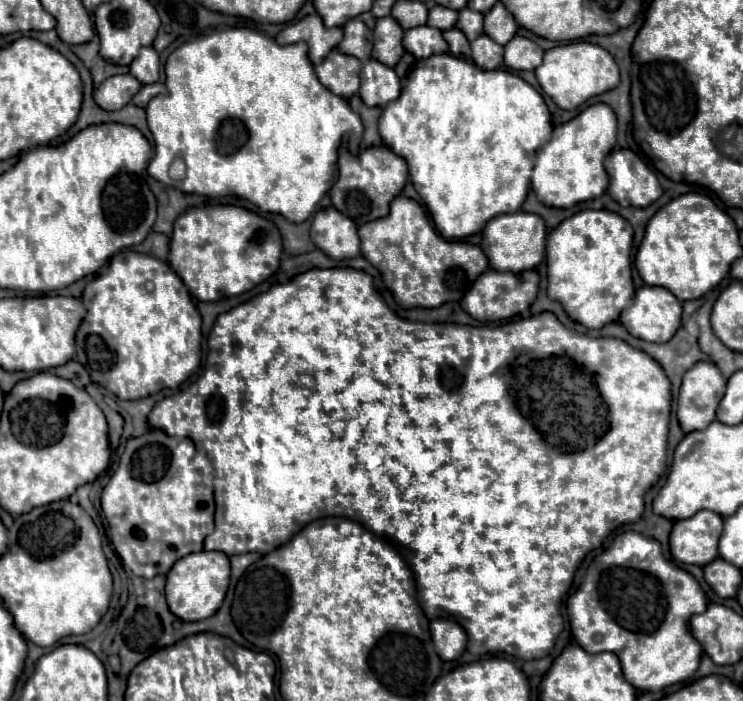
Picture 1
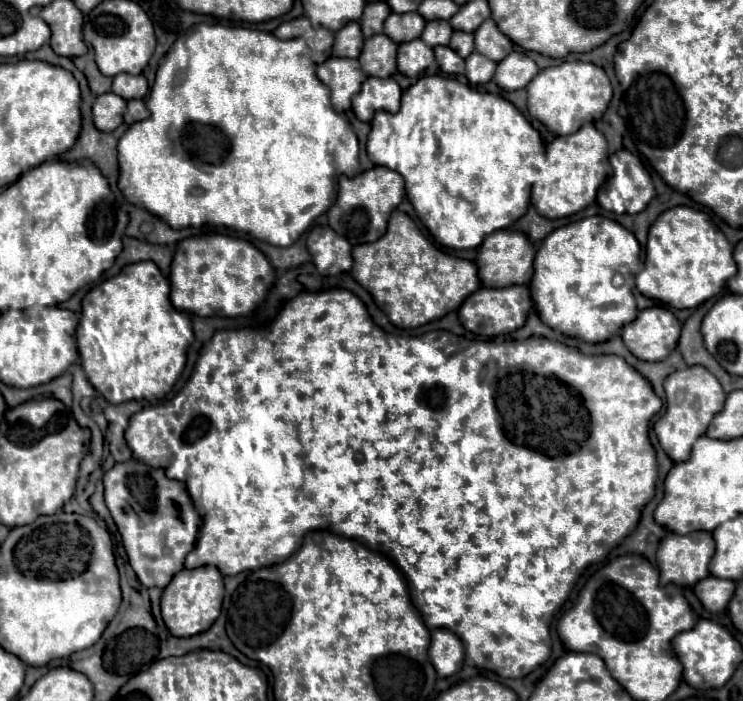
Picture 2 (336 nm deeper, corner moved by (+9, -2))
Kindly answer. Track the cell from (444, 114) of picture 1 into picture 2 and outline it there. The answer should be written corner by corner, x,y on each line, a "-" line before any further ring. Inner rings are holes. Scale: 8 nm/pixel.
431,75
421,77
403,93
397,113
375,113
367,153
375,165
401,173
407,199
437,243
441,241
441,245
451,249
473,249
483,243
489,231
509,227
525,215
533,175
537,173
535,159
545,155
545,147
539,133
505,97
479,91
451,77

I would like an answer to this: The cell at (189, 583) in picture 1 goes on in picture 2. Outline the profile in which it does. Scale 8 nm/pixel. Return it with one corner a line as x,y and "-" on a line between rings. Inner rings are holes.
213,565
183,569
179,571
171,583
163,589
161,595
161,615
167,629
177,637
191,637
207,631
213,621
219,617
223,601
223,575

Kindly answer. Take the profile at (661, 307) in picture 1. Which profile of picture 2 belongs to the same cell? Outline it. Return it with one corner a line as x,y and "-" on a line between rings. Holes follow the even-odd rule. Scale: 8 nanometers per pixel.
647,307
643,311
639,311
637,319
633,323
627,323
621,331
623,343
629,347
629,351
643,361
661,361
665,359
677,345
681,333
681,323
679,319
665,307

